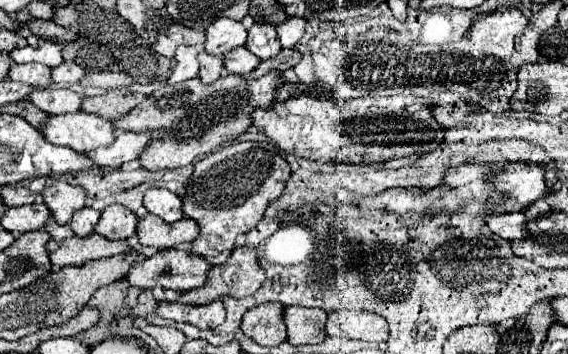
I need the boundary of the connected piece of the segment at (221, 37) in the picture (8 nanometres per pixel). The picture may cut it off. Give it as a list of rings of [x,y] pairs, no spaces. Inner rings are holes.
[[[216,19],[212,25],[206,29],[206,51],[212,55],[224,55],[240,45],[244,45],[248,39],[248,31],[240,21],[232,19]]]

